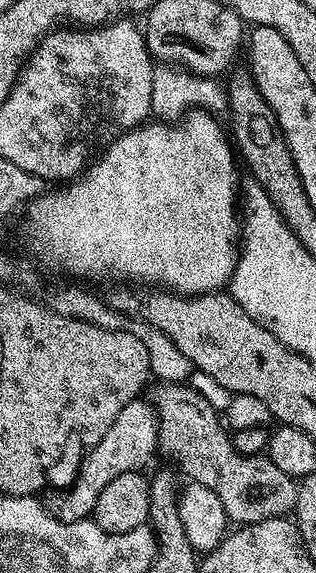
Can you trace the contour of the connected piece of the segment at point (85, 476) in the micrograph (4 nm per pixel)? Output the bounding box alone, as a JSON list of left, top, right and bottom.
[44,398,159,524]

